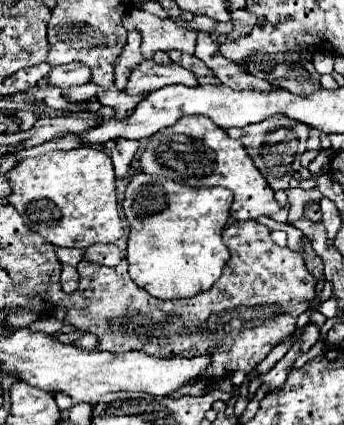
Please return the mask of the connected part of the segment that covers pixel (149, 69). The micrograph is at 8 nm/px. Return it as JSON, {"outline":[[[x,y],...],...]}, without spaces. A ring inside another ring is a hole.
{"outline":[[[143,59],[139,65],[131,69],[131,75],[125,85],[125,93],[129,95],[143,95],[157,91],[167,85],[187,85],[187,87],[197,87],[197,79],[191,71],[169,63],[169,65],[157,65],[153,59]]]}

